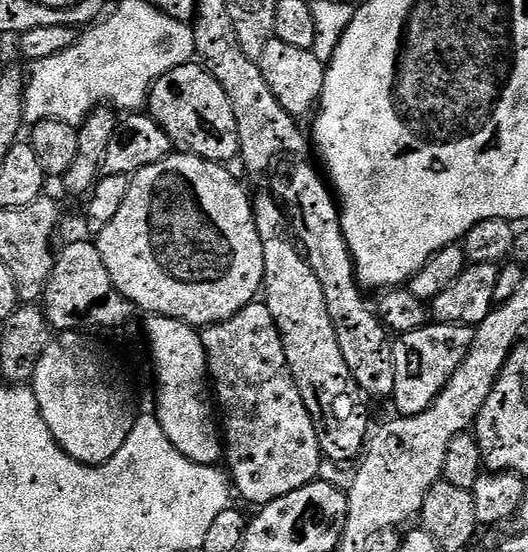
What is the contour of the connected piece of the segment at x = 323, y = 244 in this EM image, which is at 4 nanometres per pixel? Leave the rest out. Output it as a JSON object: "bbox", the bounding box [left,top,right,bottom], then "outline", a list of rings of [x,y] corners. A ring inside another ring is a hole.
{"bbox":[281,162,395,399],"outline":[[[301,162],[294,166],[281,198],[287,207],[288,217],[292,220],[291,228],[294,237],[308,263],[311,264],[315,276],[319,276],[319,284],[323,284],[323,297],[327,299],[327,312],[331,315],[331,324],[335,324],[335,336],[339,336],[339,348],[343,351],[343,360],[347,360],[347,368],[351,368],[355,380],[370,399],[388,399],[395,388],[394,339],[390,331],[386,330],[380,314],[377,313],[371,302],[361,295],[363,287],[357,280],[357,267],[353,265],[349,244],[342,230],[340,207],[330,185],[319,170],[317,172],[311,165]]]}

